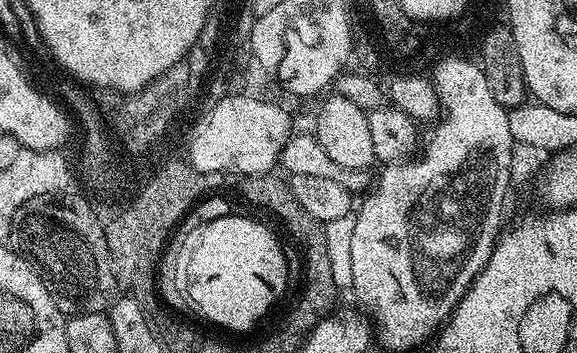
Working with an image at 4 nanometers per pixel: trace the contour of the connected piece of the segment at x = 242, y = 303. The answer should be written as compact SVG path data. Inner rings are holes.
M236 215L215 217L213 221L205 221L203 226L192 230L179 247L174 259L175 292L181 293L196 308L197 315L205 317L212 325L244 333L254 328L271 311L272 304L290 289L285 246L260 221Z

